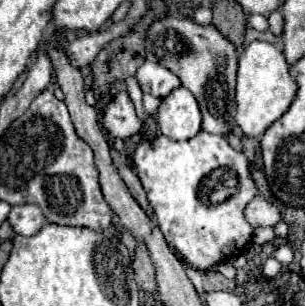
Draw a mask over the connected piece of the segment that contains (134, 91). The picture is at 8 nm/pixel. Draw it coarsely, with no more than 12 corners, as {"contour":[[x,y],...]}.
{"contour":[[127,78],[129,98],[135,104],[137,116],[145,120],[143,92],[135,78]]}

